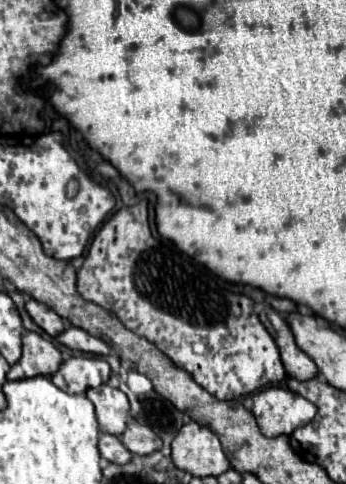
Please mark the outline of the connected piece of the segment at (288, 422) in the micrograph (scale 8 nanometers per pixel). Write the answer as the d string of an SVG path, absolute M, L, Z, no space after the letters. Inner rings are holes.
M283 387L261 389L252 396L252 401L251 412L265 437L291 435L317 415L317 407L311 401Z

